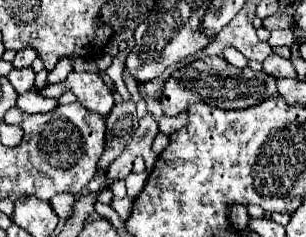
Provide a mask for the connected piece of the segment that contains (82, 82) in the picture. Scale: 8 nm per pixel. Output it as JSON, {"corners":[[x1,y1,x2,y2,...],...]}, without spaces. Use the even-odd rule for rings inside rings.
{"corners":[[70,73,62,83,46,83,40,91,40,95,58,99,62,93,72,91,78,101,88,107,88,111,96,111,100,115,108,115,108,111,114,105,112,93,108,89,108,85,104,83,104,79,96,73]]}

